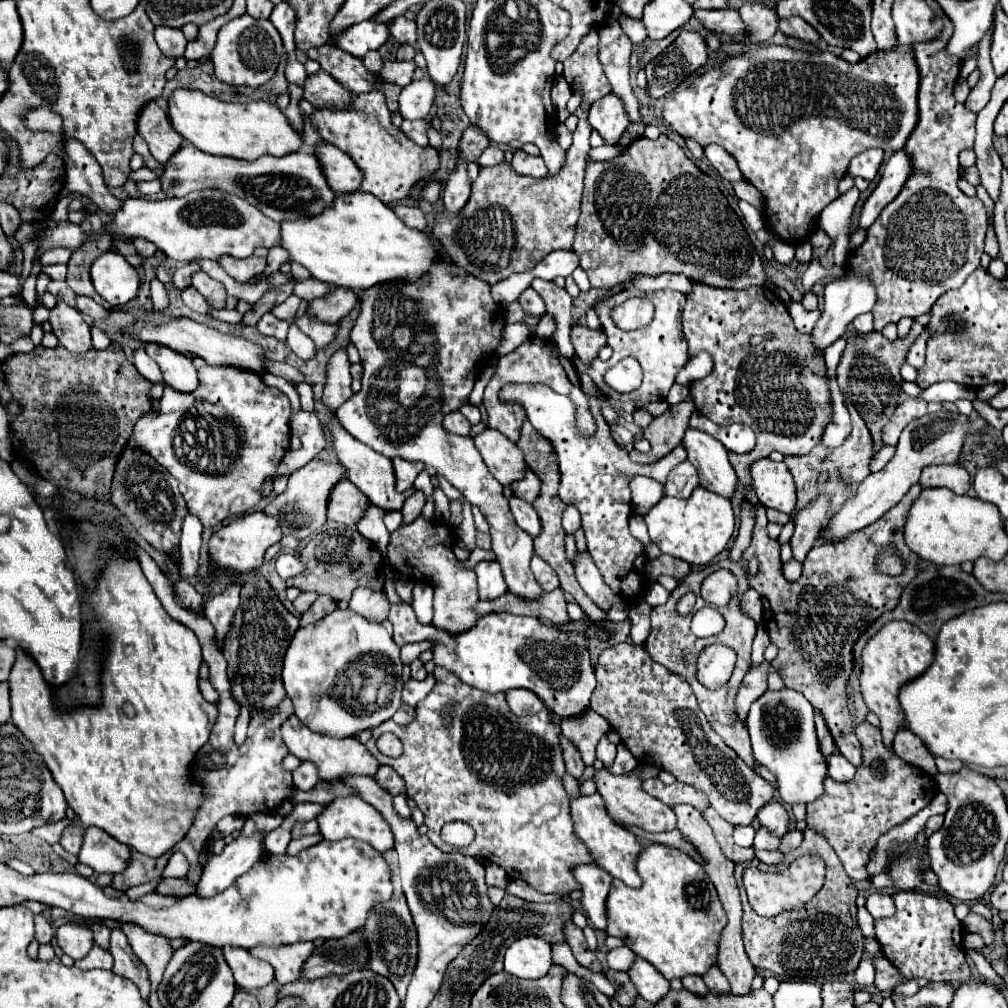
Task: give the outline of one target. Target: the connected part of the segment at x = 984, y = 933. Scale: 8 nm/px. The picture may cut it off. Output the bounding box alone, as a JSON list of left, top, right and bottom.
[962,912,994,947]

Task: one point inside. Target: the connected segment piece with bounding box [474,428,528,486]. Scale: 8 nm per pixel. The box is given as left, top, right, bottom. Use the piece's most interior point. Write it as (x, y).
(507, 464)

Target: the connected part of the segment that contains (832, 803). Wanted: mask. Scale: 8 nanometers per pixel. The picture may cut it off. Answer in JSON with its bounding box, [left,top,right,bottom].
[806,722,938,880]

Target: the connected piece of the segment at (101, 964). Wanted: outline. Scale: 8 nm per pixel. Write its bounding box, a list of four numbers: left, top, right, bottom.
[76,946,112,970]

